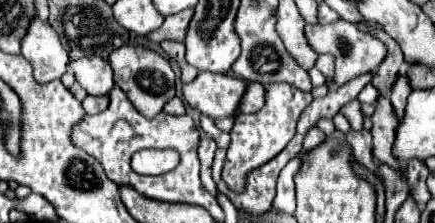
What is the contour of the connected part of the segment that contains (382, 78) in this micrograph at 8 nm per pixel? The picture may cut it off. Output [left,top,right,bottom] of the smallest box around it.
[358,26,404,96]

